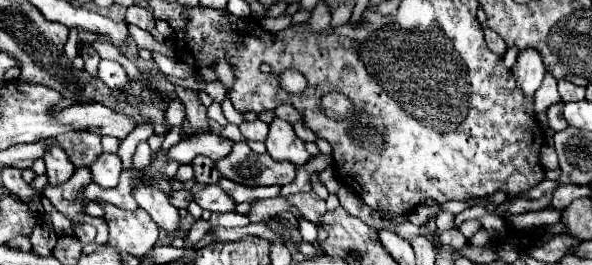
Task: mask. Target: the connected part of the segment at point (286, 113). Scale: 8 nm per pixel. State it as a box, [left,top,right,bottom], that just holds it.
[275,104,303,122]

